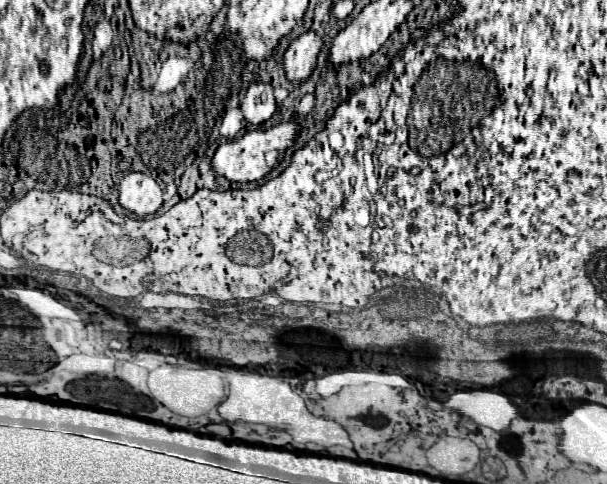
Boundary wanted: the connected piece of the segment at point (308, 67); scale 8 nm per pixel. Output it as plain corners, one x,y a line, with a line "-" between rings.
313,30
301,34
297,40
291,42
291,46
283,54
285,74
291,84
301,84
309,80
309,76
317,66
317,56
321,52
321,46
323,40

